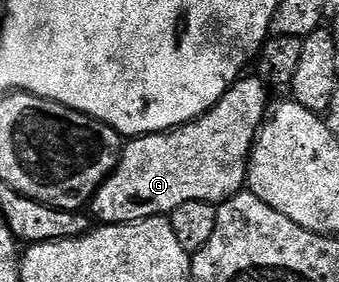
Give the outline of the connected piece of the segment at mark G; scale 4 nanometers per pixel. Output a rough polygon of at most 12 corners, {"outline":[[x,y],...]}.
{"outline":[[268,85],[123,145],[89,205],[100,225],[244,191]]}

